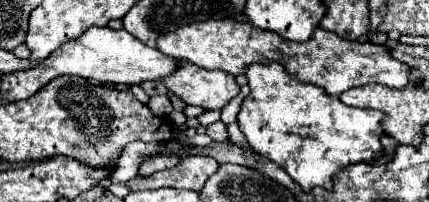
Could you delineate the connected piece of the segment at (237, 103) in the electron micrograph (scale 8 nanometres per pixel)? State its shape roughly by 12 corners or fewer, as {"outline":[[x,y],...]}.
{"outline":[[248,84],[240,88],[221,111],[228,125],[237,121],[242,102],[250,93]]}

